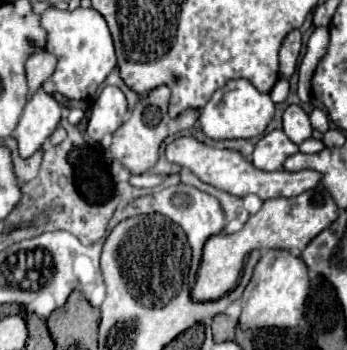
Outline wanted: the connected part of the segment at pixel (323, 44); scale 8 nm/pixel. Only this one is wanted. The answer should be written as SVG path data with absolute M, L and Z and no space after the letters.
M316 28L314 34L308 40L308 48L306 48L306 56L300 64L300 82L298 82L298 96L302 102L310 100L310 80L314 76L314 68L318 66L318 60L322 60L322 56L326 54L326 48L330 44L330 34L328 28Z

